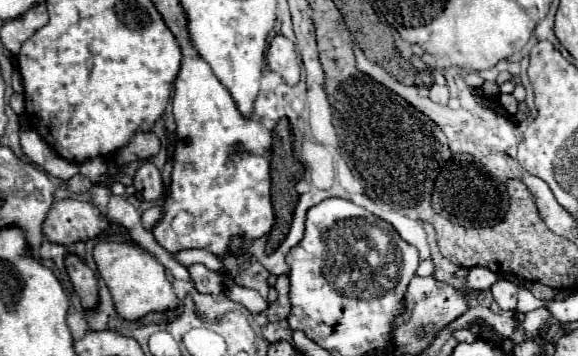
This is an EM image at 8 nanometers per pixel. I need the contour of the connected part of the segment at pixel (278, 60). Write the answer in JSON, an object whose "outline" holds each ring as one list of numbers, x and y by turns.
{"outline":[[277,35,277,37,269,43,267,65,269,65,271,71,279,73,287,85,299,83,301,63,299,63,299,59,297,59,295,45,293,45,287,37]]}

